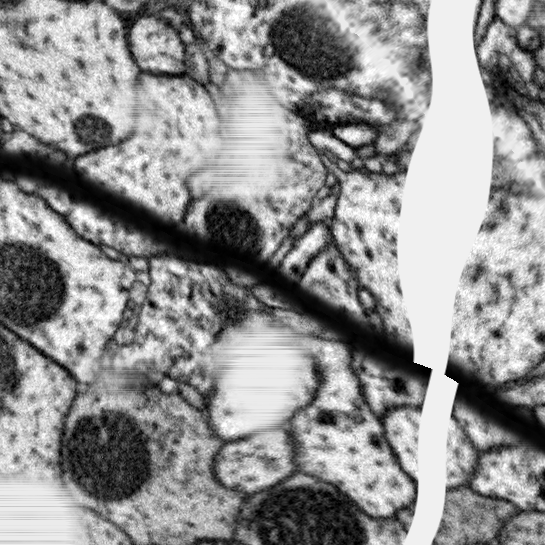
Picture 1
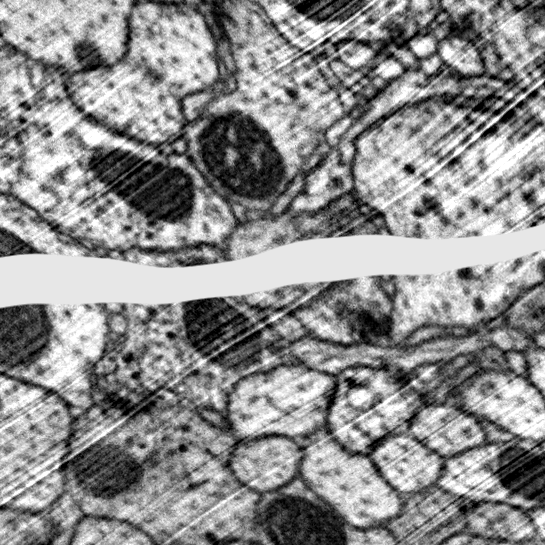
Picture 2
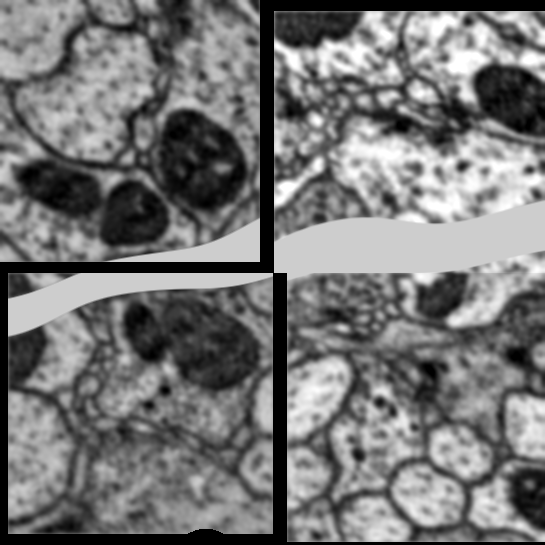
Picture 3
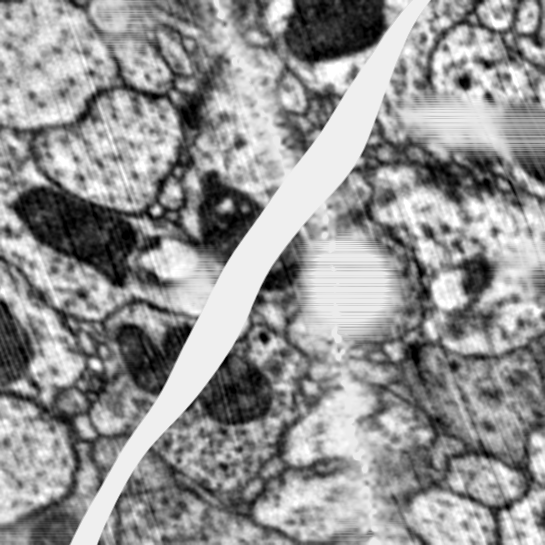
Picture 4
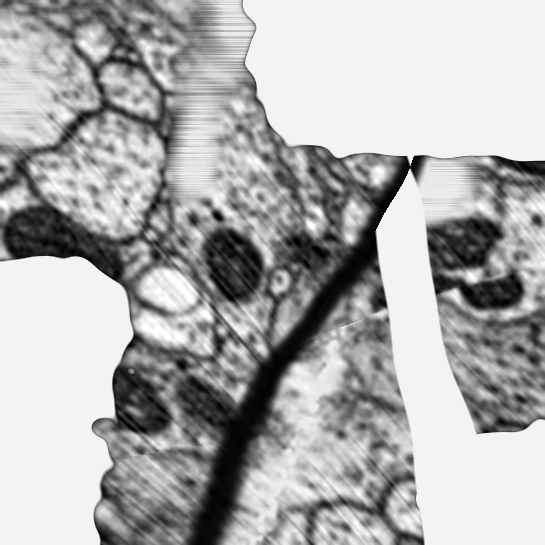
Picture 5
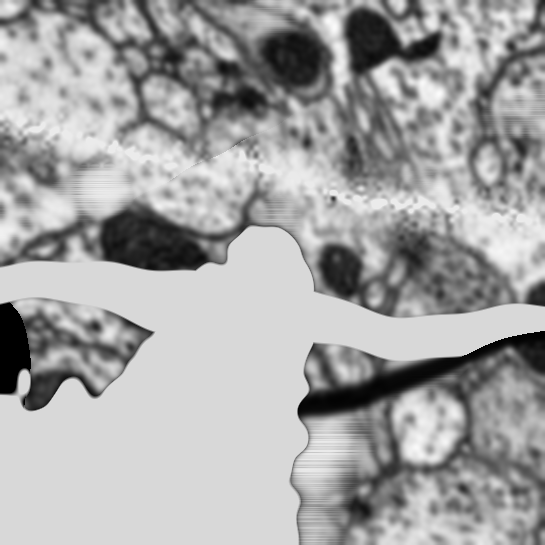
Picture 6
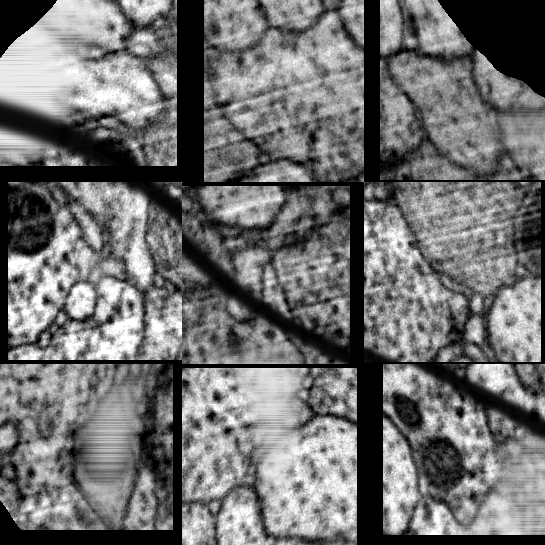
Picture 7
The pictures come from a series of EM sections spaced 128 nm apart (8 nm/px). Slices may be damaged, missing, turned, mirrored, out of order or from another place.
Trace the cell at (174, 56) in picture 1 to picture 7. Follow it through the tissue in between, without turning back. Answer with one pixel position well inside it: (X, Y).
(240, 536)

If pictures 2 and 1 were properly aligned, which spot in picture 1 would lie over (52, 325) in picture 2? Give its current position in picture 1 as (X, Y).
(77, 289)

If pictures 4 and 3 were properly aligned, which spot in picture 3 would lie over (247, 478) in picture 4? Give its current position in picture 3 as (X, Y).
(238, 438)

